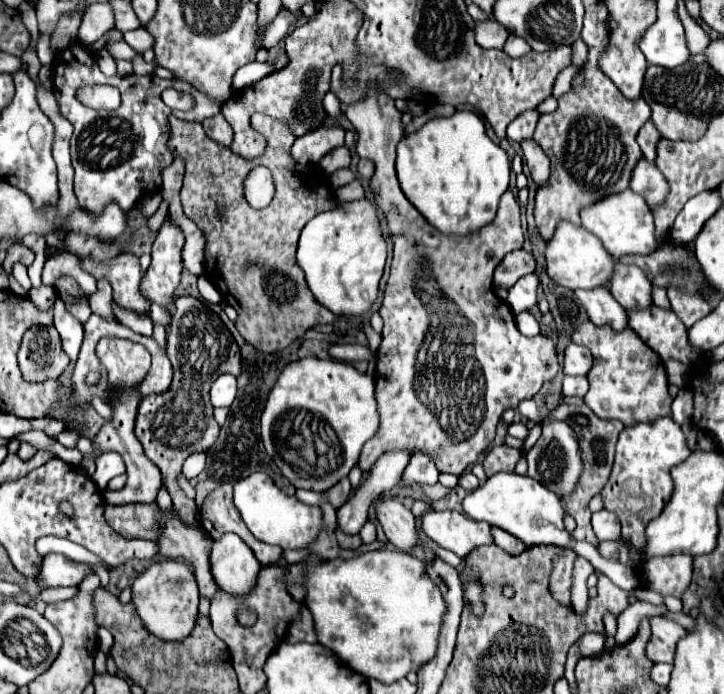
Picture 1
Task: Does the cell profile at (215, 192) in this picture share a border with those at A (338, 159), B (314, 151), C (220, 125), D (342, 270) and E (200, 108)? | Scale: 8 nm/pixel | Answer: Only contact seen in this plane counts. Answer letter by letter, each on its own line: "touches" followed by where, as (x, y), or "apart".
A: touches (323, 171)
B: touches (291, 151)
C: touches (212, 138)
D: touches (301, 267)
E: touches (191, 121)

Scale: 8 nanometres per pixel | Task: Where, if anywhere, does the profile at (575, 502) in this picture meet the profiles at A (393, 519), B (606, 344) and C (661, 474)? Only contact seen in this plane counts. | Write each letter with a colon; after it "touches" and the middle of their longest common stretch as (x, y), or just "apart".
A: apart
B: touches (603, 418)
C: touches (614, 459)

